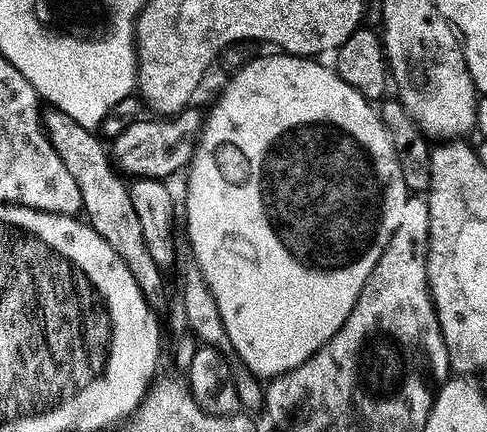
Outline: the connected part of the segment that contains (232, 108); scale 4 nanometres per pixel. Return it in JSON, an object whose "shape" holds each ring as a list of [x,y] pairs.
{"shape":[[[289,55],[274,56],[278,57],[258,57],[229,78],[210,117],[208,113],[205,118],[200,140],[188,168],[190,190],[186,193],[186,229],[190,232],[190,245],[198,260],[197,268],[205,277],[206,286],[214,292],[218,310],[226,325],[228,345],[238,352],[237,360],[247,365],[259,379],[273,379],[299,369],[309,357],[323,352],[328,343],[333,342],[335,335],[352,315],[396,227],[400,227],[408,196],[404,175],[396,159],[396,147],[392,147],[392,139],[379,119],[375,106],[364,95],[348,87],[348,83],[344,83],[333,68],[325,69],[318,65],[322,63],[317,60]]]}

